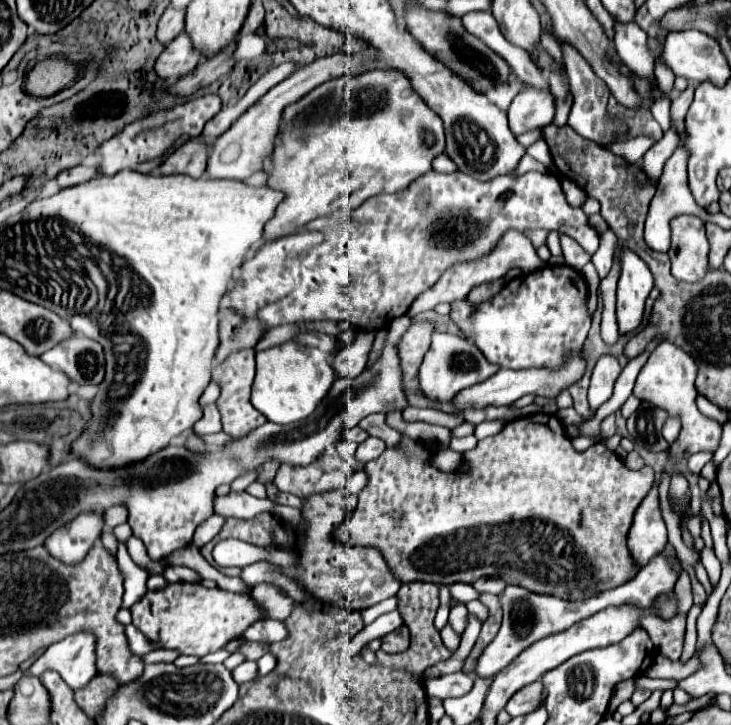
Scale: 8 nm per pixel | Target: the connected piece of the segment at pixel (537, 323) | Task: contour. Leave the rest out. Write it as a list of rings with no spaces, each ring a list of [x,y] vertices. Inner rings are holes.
[[[544,266],[532,274],[510,280],[496,296],[482,304],[472,304],[466,298],[454,300],[450,304],[450,320],[464,332],[468,340],[472,340],[480,348],[480,352],[492,364],[510,370],[524,370],[536,366],[556,368],[562,364],[562,356],[580,350],[588,336],[590,312],[586,308],[586,296],[588,286],[580,272],[572,270],[570,266]]]

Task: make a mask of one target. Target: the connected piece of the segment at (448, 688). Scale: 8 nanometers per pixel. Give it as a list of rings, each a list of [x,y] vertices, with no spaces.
[[[458,672],[458,674],[446,674],[442,678],[424,680],[424,688],[428,697],[437,697],[442,700],[454,698],[454,696],[464,696],[472,690],[474,676]]]

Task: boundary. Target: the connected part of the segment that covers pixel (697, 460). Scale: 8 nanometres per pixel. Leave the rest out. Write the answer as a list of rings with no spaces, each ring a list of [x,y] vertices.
[[[698,452],[698,454],[692,454],[692,458],[690,458],[690,462],[688,462],[688,468],[690,468],[692,472],[700,474],[700,470],[704,468],[704,464],[710,462],[710,460],[712,460],[712,454],[710,454],[710,452]]]

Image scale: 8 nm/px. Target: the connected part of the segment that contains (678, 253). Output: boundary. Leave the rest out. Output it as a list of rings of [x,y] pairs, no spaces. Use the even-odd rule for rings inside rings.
[[[676,216],[672,220],[672,246],[668,250],[674,278],[682,282],[698,282],[708,270],[708,240],[704,222],[698,216]]]

